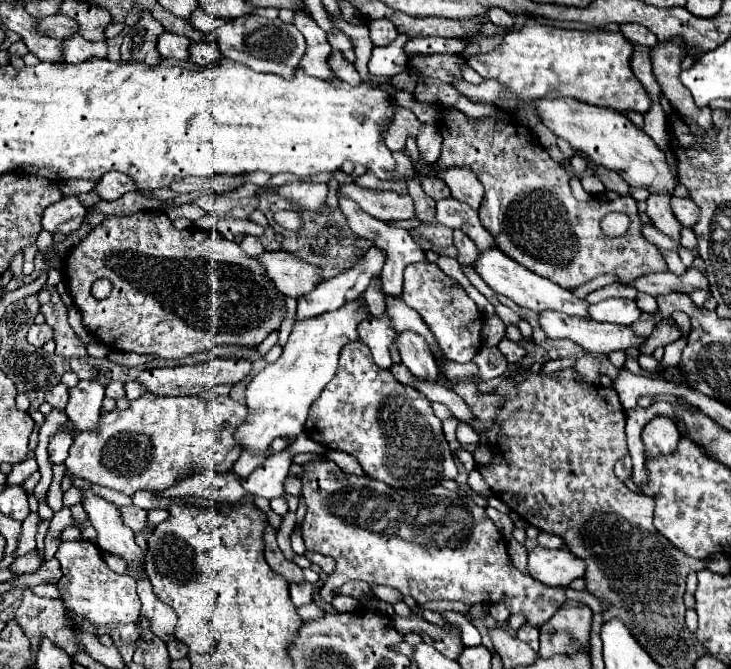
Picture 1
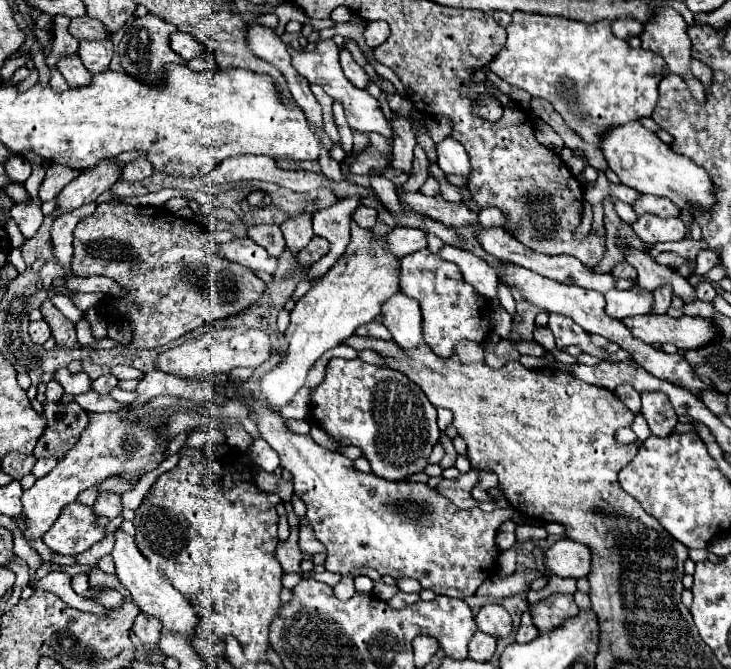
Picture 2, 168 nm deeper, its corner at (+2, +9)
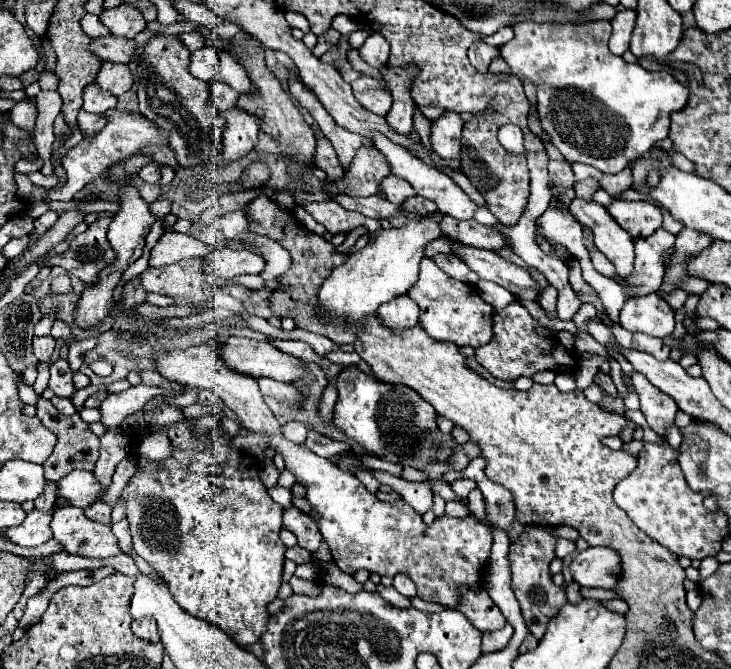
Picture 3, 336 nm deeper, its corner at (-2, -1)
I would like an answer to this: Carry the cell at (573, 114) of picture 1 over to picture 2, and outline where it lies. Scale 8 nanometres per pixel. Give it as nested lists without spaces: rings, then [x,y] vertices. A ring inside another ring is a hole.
[[[627,122],[625,126],[611,126],[611,130],[605,130],[601,136],[601,150],[609,162],[609,168],[621,178],[621,182],[641,194],[671,198],[681,208],[687,204],[693,208],[709,208],[715,204],[711,178],[707,172],[687,156],[675,154],[669,144],[661,142],[655,132],[643,128],[639,122]]]

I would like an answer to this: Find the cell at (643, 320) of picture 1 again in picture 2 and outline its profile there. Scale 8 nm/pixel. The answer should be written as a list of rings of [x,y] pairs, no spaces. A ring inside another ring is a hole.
[[[669,286],[657,288],[653,292],[653,314],[667,314],[667,310],[671,306],[671,298],[673,298],[673,292]]]

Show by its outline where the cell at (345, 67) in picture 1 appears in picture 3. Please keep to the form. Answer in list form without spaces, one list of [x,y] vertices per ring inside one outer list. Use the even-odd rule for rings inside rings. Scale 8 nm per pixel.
[[[361,76],[351,82],[351,88],[353,88],[357,102],[363,108],[367,108],[369,112],[379,114],[379,116],[385,116],[385,112],[389,112],[391,94],[389,94],[389,90],[382,88],[377,80],[373,80],[369,76]]]

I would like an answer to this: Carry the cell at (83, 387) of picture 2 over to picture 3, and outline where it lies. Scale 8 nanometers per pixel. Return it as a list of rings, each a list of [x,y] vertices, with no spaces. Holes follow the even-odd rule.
[[[55,360],[51,366],[51,378],[49,378],[49,388],[55,392],[55,396],[65,396],[71,398],[75,394],[75,386],[71,380],[71,370],[67,360]]]

